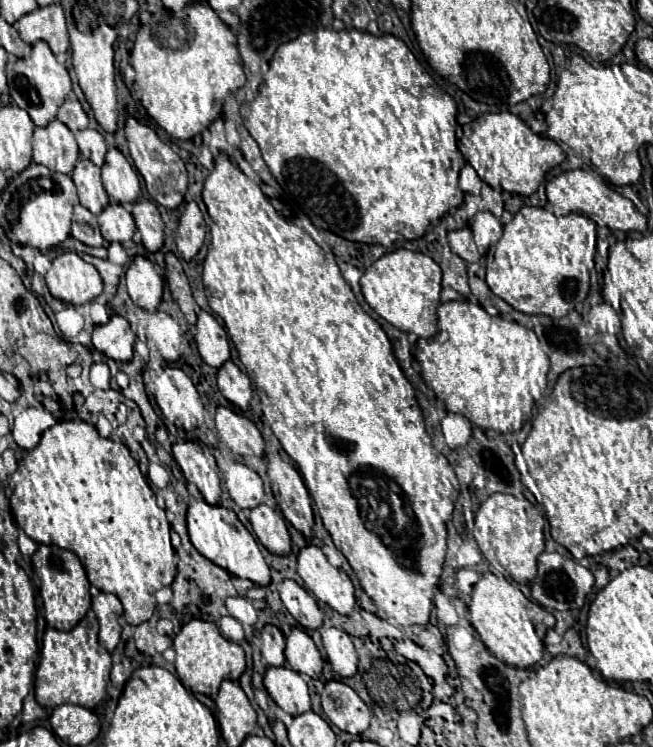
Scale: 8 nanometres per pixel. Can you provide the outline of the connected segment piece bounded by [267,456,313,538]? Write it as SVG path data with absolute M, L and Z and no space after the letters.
M273 456L269 460L267 476L283 516L291 522L293 528L309 538L313 528L313 508L309 492L305 488L305 482L301 482L301 474L297 472L297 468L289 462L283 462L279 456Z

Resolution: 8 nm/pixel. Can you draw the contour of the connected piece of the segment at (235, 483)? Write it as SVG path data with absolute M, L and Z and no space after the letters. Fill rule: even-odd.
M235 462L229 466L229 470L225 472L225 486L233 502L243 510L255 508L263 502L263 482L257 472L253 472L245 464Z

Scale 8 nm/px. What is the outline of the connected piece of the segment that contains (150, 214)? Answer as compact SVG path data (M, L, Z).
M149 200L135 202L131 208L131 216L135 218L137 230L141 232L143 244L149 252L155 252L163 244L163 222L157 212L157 206Z

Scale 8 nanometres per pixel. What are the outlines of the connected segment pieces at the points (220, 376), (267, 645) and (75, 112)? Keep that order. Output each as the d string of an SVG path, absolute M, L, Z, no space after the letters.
M231 360L217 370L217 386L221 394L239 408L245 408L251 402L251 380Z
M265 624L261 630L261 654L269 666L283 666L285 664L285 634L273 626Z
M67 98L65 104L61 104L57 118L59 118L67 128L71 128L73 132L85 130L87 124L89 124L89 118L87 118L81 102L75 100L75 98Z

